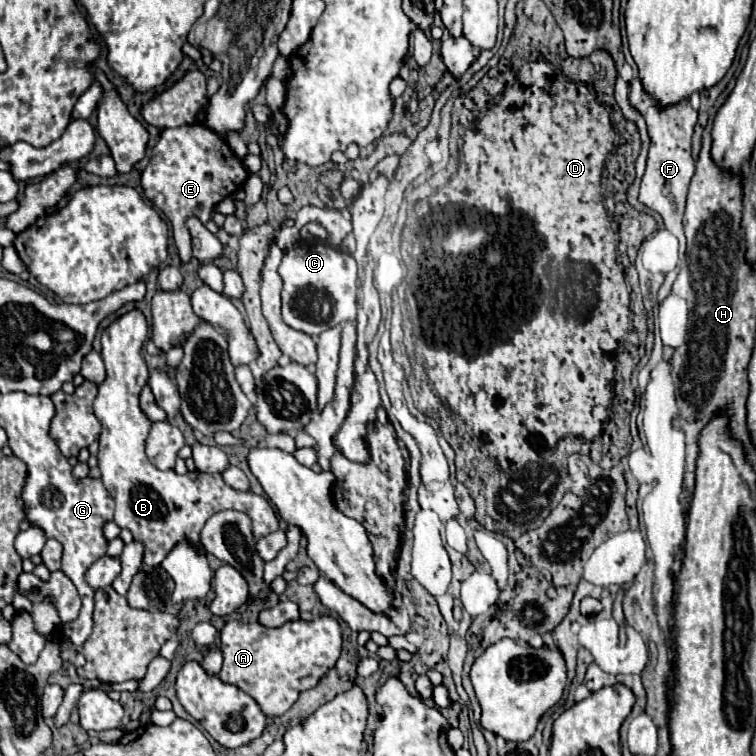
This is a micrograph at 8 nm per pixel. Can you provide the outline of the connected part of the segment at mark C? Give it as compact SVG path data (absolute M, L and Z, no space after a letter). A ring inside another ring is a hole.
M303 242L283 254L283 260L279 264L279 274L283 278L281 312L287 326L299 332L305 332L309 336L319 336L327 328L355 320L359 280L357 280L357 262L349 252L343 252L341 248L333 248L325 242ZM305 288L325 292L325 302L329 302L329 308L331 308L329 316L321 314L321 320L315 320L315 316L305 316L295 308L295 296L299 290L305 290Z

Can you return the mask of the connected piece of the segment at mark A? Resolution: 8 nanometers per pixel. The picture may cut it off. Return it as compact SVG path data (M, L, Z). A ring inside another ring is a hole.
M331 616L303 622L293 620L283 628L265 628L261 624L245 624L239 620L227 622L221 630L223 668L219 672L223 682L237 684L263 710L265 716L285 714L299 692L313 688L319 678L335 666L341 654L341 626Z

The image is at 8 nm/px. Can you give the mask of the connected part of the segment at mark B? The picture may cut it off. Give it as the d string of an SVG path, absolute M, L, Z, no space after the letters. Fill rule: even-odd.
M139 308L129 310L111 322L101 334L101 356L107 368L105 380L99 384L97 398L93 402L95 416L103 430L99 436L99 470L101 480L115 502L113 522L119 528L127 528L133 540L145 546L143 564L157 566L179 542L187 540L199 554L205 554L199 532L203 524L221 510L239 510L251 518L253 536L263 538L279 528L279 520L269 500L249 492L239 492L227 484L219 474L205 474L197 470L180 475L173 469L155 468L145 454L145 440L151 430L151 422L139 408L139 392L149 380L147 364L141 356L141 346L147 338L147 322Z

